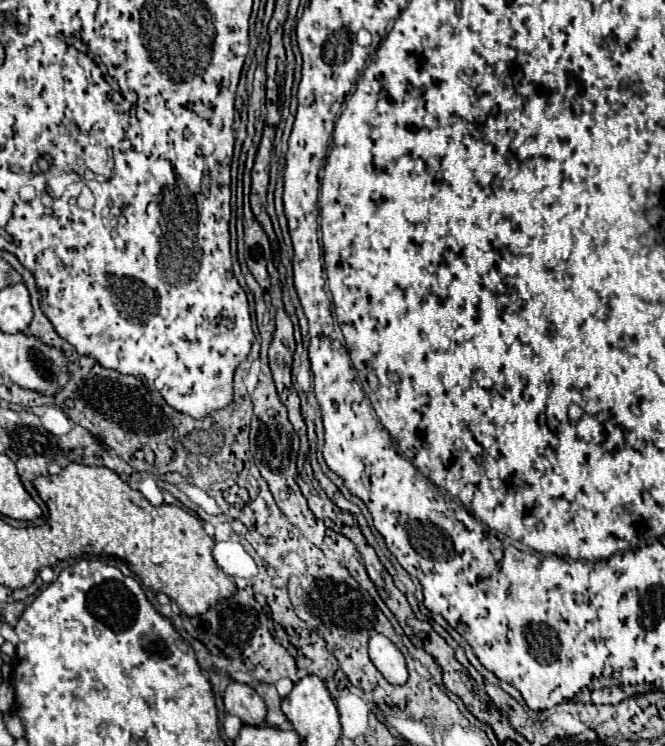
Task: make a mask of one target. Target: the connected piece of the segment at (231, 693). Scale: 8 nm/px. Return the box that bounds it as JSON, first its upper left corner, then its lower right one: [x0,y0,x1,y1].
[224,681,266,725]

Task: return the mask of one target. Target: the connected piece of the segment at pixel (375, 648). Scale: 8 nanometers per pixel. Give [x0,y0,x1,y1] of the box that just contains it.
[370,635,408,685]

